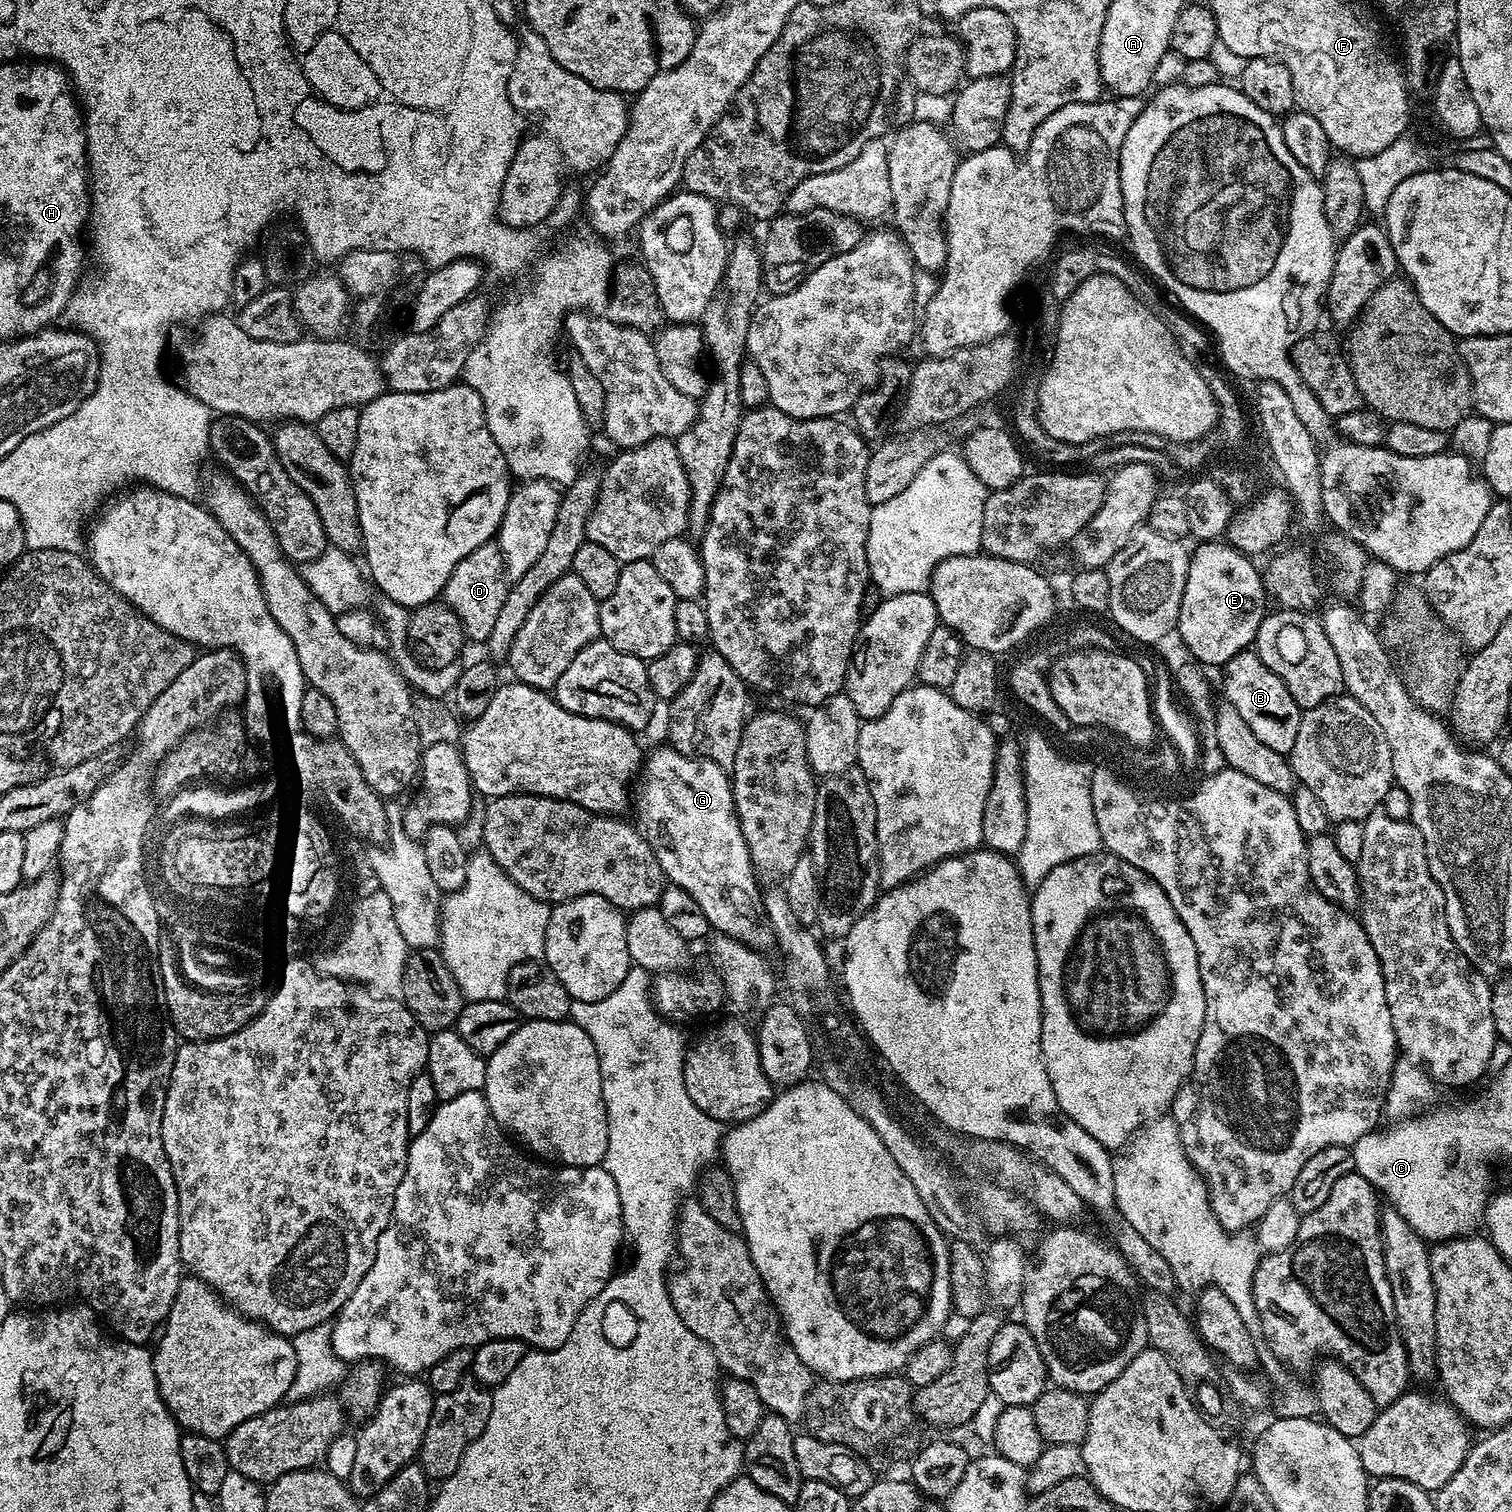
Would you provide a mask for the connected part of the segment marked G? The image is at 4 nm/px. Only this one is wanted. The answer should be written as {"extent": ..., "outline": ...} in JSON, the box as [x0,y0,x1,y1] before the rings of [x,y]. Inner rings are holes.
{"extent":[634,746,774,950],"outline":[[[665,746],[661,752],[647,753],[646,759],[642,764],[642,777],[644,781],[640,784],[640,789],[635,789],[634,792],[634,808],[640,811],[640,824],[642,829],[642,835],[648,844],[654,850],[654,854],[658,858],[658,862],[662,866],[665,877],[671,883],[677,884],[682,890],[686,890],[686,894],[690,894],[694,897],[694,902],[698,902],[698,906],[702,906],[702,914],[706,914],[709,925],[719,935],[729,936],[734,938],[738,942],[748,944],[752,948],[758,948],[761,950],[768,950],[768,947],[773,947],[774,935],[772,927],[766,922],[765,917],[762,915],[762,892],[758,887],[758,881],[756,879],[756,871],[752,869],[752,859],[750,858],[750,850],[746,846],[746,838],[742,834],[740,829],[740,820],[736,817],[736,804],[732,801],[732,781],[729,773],[725,769],[719,768],[714,762],[703,758],[697,758],[694,756],[683,756],[680,752],[673,750],[671,747]]]}

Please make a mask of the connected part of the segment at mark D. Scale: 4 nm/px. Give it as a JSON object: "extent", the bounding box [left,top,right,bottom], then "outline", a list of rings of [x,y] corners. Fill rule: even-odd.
{"extent":[442,542,510,641],"outline":[[[489,542],[478,546],[450,574],[442,593],[443,603],[458,614],[458,618],[464,627],[465,637],[469,641],[487,641],[490,630],[494,630],[494,621],[498,619],[498,613],[502,611],[502,602],[506,602],[510,584],[506,579],[504,570],[504,556],[500,553],[500,545],[496,542]]]}

